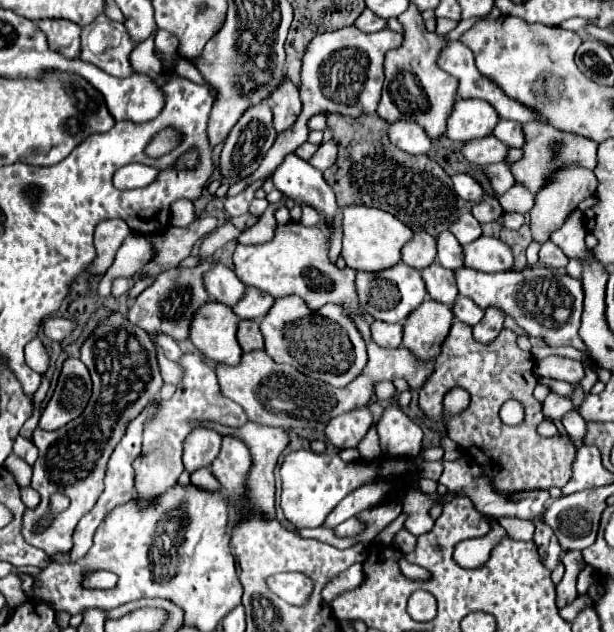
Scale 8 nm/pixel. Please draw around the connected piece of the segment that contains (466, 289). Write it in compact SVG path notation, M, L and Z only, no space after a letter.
M467 267L455 269L455 281L459 295L473 299L481 309L495 305L505 311L505 315L511 315L531 337L541 337L547 345L551 347L561 347L569 345L585 353L587 361L585 363L585 377L579 381L581 389L589 393L589 389L597 381L597 371L595 363L589 359L589 351L579 337L579 317L583 311L583 291L581 291L581 281L571 279L565 275L565 271L549 271L547 267L531 267L523 269L521 273L513 271L503 271L503 273L481 273L473 271Z

